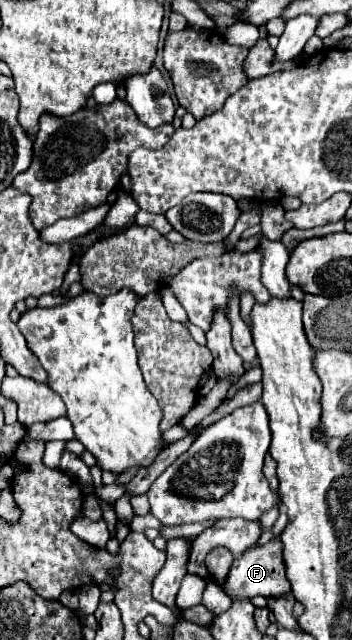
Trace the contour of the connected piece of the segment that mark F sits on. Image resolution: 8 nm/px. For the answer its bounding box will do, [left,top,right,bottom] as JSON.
[222,539,290,599]

